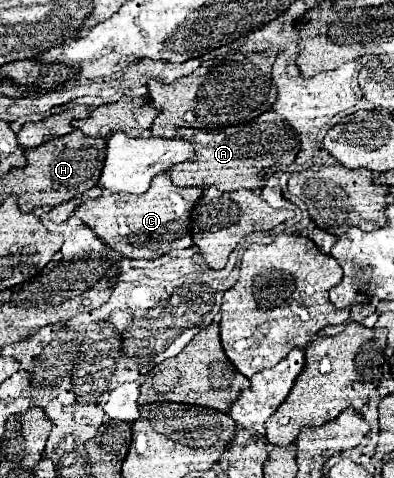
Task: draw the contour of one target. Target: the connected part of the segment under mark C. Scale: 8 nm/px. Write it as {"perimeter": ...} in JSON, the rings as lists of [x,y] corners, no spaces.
{"perimeter":[[[159,174],[153,186],[143,196],[111,194],[81,204],[73,214],[81,218],[107,246],[121,252],[125,258],[155,260],[171,250],[193,246],[189,214],[201,198],[201,188],[179,188],[167,174]]]}

